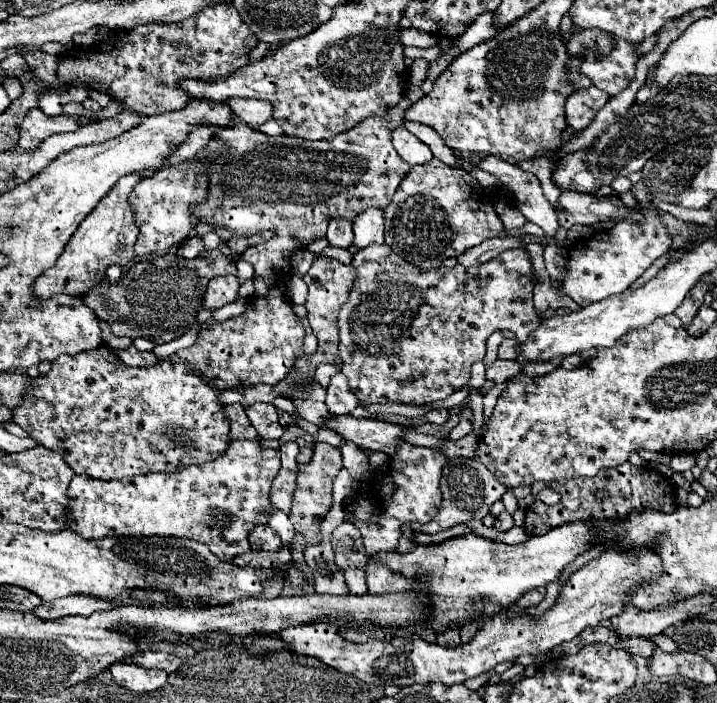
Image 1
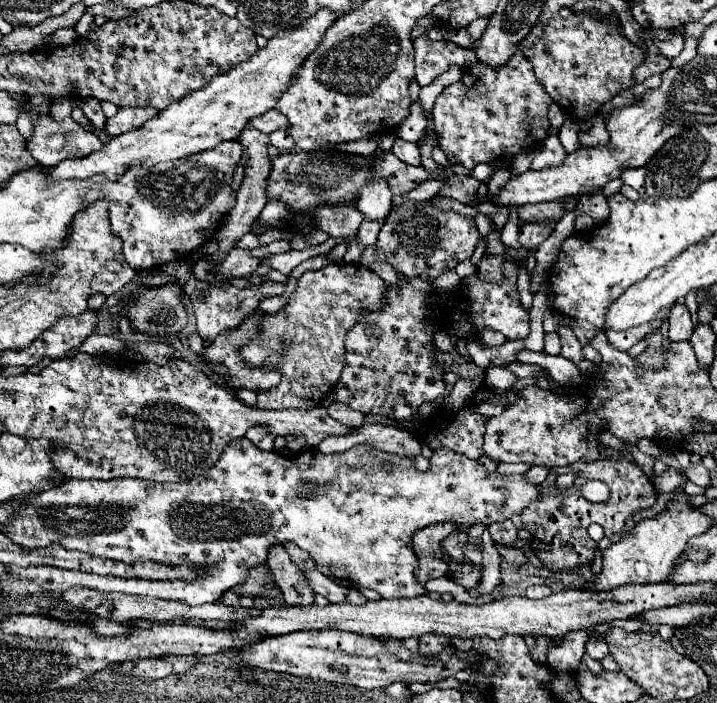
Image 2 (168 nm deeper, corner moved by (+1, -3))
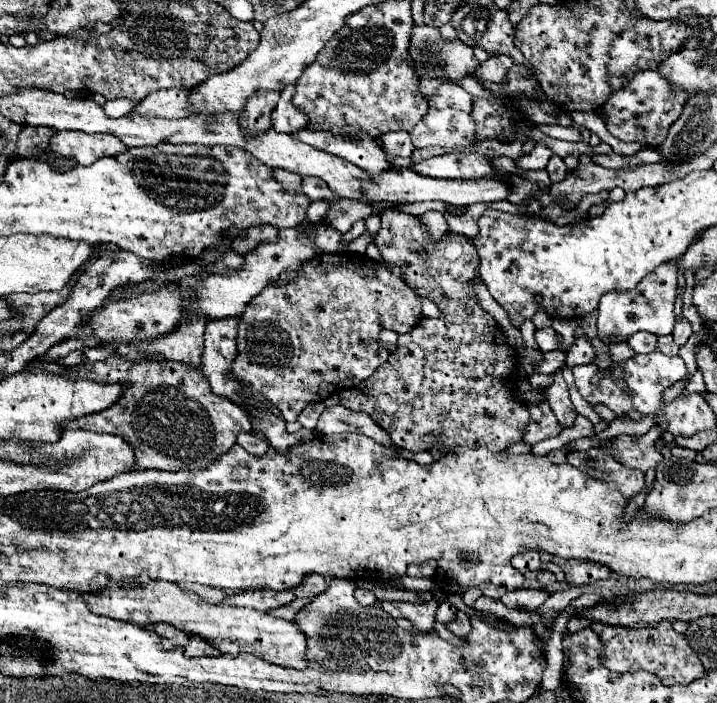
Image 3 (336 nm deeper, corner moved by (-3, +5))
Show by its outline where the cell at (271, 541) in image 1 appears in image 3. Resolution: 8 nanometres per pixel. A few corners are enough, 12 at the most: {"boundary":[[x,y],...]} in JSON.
{"boundary":[[333,574],[307,575],[296,597],[315,597],[335,579]]}

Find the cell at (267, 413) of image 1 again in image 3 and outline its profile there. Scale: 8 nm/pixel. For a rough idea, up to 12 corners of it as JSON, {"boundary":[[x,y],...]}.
{"boundary":[[239,433],[239,443],[255,457],[265,455],[269,445],[253,433]]}

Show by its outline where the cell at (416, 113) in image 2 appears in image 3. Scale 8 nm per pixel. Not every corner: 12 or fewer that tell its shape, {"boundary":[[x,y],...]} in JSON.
{"boundary":[[421,79],[421,91],[425,99],[433,95],[445,79]]}

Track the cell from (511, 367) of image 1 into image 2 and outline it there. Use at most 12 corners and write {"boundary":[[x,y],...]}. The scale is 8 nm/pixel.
{"boundary":[[509,363],[507,369],[517,377],[537,377],[539,365]]}

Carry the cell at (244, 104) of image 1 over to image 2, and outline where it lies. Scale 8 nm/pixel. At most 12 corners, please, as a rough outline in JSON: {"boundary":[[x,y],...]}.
{"boundary":[[277,109],[249,119],[261,133],[287,129],[287,117]]}

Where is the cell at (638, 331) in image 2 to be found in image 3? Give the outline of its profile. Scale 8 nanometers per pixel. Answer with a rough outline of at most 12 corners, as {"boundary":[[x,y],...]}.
{"boundary":[[677,263],[599,301],[599,337],[673,331]]}

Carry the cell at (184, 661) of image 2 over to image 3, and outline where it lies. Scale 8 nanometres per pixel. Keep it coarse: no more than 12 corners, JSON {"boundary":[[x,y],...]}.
{"boundary":[[197,635],[189,637],[185,655],[215,657],[219,649]]}

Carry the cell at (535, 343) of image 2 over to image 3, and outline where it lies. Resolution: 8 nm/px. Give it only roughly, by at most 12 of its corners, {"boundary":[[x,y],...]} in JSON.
{"boundary":[[553,327],[537,331],[535,339],[543,353],[559,349]]}

